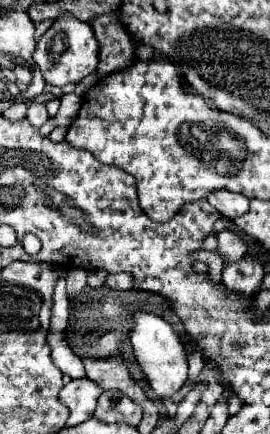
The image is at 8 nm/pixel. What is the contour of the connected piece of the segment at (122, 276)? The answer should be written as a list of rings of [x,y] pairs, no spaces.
[[[114,273],[114,275],[108,275],[106,285],[110,289],[134,289],[136,287],[132,273]]]

